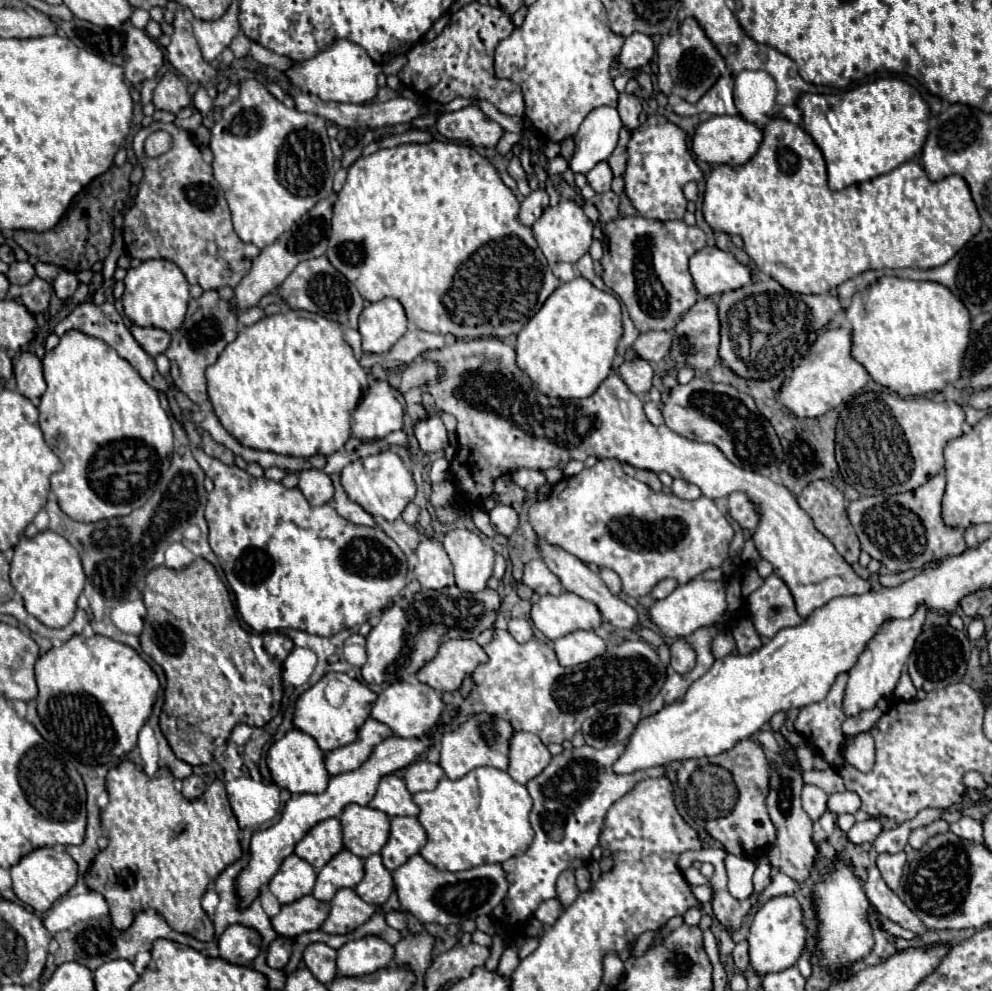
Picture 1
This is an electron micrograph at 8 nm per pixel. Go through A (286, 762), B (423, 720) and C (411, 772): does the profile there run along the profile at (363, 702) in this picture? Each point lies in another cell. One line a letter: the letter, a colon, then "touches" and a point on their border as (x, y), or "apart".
A: touches (312, 738)
B: touches (374, 703)
C: apart

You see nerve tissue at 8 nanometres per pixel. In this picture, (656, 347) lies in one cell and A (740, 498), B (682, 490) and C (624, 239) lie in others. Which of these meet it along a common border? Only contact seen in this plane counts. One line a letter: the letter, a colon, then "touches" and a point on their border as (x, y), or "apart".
A: apart
B: apart
C: touches (654, 329)

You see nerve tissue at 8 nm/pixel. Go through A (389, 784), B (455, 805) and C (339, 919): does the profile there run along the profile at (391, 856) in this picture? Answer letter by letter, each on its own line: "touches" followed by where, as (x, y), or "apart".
A: touches (403, 815)
B: touches (425, 833)
C: apart

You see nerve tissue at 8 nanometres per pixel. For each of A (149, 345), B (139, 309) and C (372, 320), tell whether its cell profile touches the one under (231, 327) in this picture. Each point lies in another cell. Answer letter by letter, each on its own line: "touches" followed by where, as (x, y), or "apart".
A: touches (169, 342)
B: touches (184, 316)
C: apart

